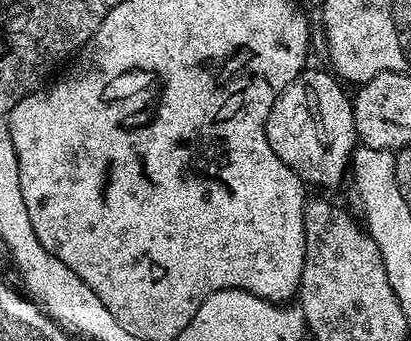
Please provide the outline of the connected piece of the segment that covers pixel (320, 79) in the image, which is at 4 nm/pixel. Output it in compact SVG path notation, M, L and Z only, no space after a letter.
M305 70L294 82L289 84L270 110L266 118L266 138L270 142L270 150L298 174L305 185L317 184L320 188L332 188L339 182L350 168L352 153L358 147L356 123L352 113L352 102L349 93L344 93L345 85L331 71L311 72Z

